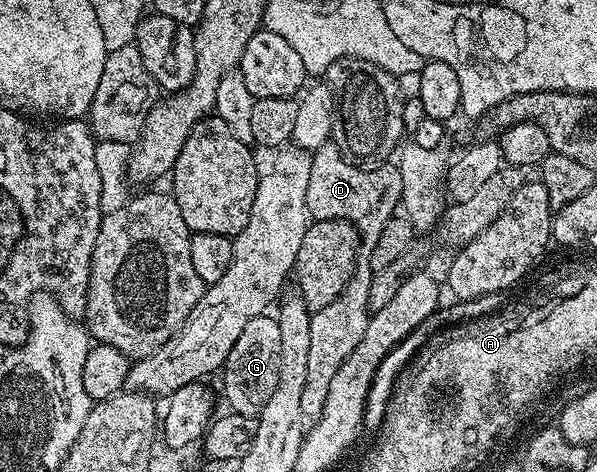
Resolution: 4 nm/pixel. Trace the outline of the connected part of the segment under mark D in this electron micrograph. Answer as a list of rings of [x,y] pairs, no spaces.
[[[336,141],[324,142],[320,148],[312,151],[311,180],[307,180],[307,208],[310,219],[322,222],[328,218],[345,218],[357,229],[359,253],[357,267],[347,280],[347,288],[327,304],[309,315],[311,324],[311,349],[307,356],[307,380],[303,384],[303,416],[306,423],[312,424],[323,412],[323,403],[327,401],[327,392],[331,389],[331,380],[339,372],[339,364],[351,352],[355,344],[367,332],[371,313],[368,306],[371,282],[374,271],[369,257],[383,226],[394,216],[401,200],[400,172],[393,164],[381,164],[376,168],[362,168],[354,164],[341,153]]]

